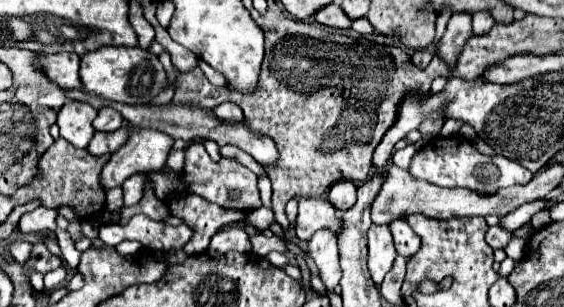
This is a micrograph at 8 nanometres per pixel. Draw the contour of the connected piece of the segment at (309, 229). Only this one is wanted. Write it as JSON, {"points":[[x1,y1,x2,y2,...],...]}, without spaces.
{"points":[[302,197,298,201,296,235,300,241,308,241,318,229,340,229,340,217,328,199]]}

